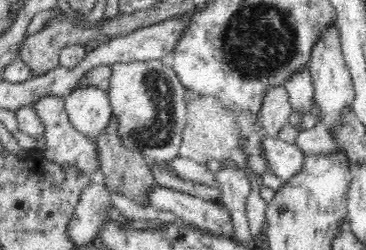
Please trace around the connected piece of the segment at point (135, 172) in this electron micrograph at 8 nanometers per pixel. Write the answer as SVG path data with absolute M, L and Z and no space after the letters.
M115 116L110 118L106 128L96 138L97 152L101 164L100 180L104 182L108 191L126 196L139 205L149 205L151 191L157 186L149 161L137 151L124 147L120 135L117 133L118 121Z

